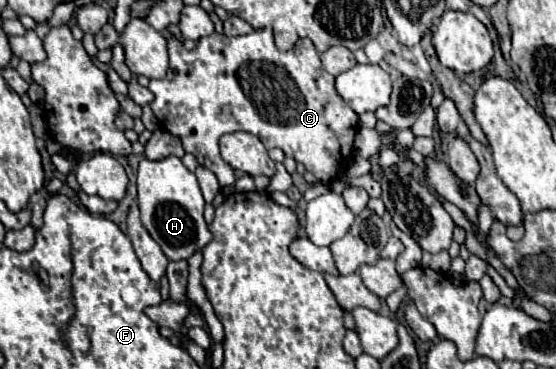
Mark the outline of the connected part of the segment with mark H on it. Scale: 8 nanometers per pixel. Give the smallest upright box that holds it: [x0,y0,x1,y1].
[138,155,212,261]

